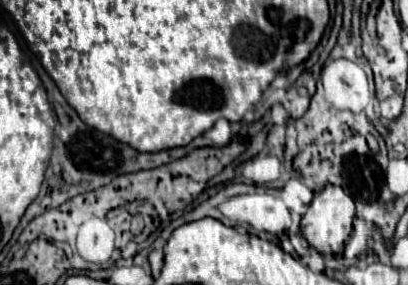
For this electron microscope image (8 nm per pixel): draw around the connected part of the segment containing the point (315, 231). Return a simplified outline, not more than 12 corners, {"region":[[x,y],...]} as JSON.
{"region":[[326,185],[300,231],[320,255],[340,253],[352,233],[354,201]]}

